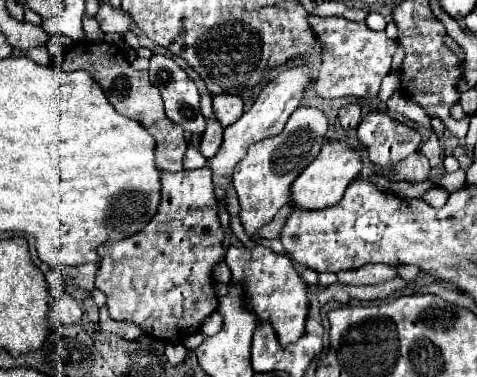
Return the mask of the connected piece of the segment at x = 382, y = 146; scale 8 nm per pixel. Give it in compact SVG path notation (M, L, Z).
M368 112L356 132L368 152L368 158L378 166L398 164L408 154L420 150L422 142L418 130L408 128L384 112Z

